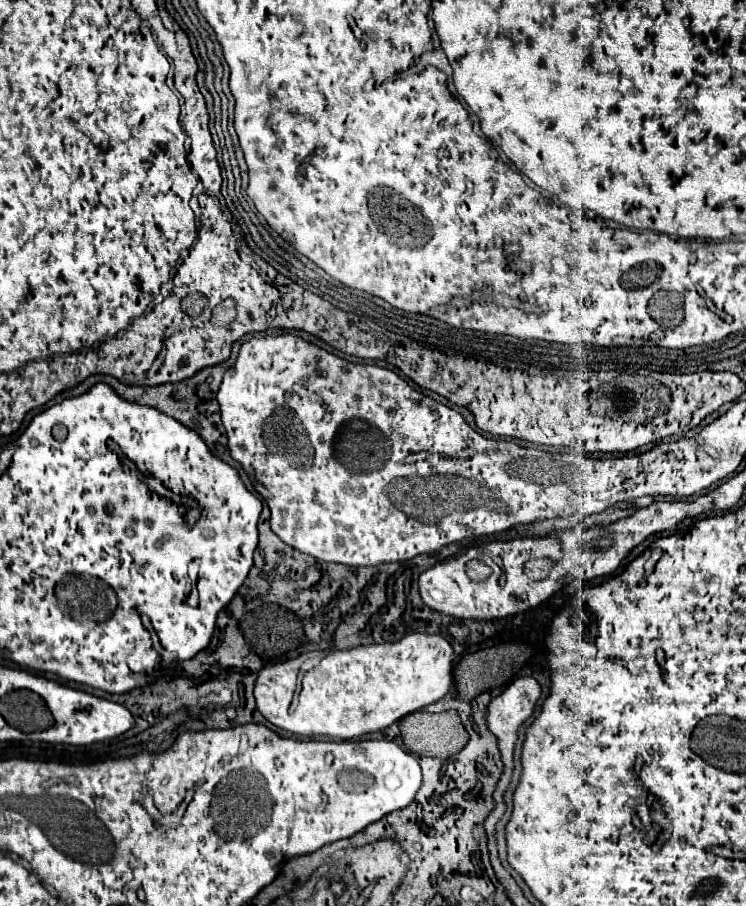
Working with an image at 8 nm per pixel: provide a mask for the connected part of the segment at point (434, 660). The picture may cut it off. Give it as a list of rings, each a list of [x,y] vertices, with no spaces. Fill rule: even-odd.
[[[414,632],[414,634],[406,634],[406,636],[404,636],[404,638],[400,638],[400,640],[396,640],[396,642],[382,642],[382,644],[368,644],[368,646],[356,646],[356,648],[350,648],[350,650],[328,650],[328,652],[322,652],[322,654],[320,654],[320,652],[306,652],[306,654],[302,654],[302,656],[298,656],[298,658],[294,658],[294,660],[286,660],[286,662],[276,662],[276,664],[268,664],[268,666],[264,666],[264,668],[262,668],[262,670],[260,670],[260,672],[258,672],[258,678],[256,678],[256,684],[254,684],[254,698],[256,698],[256,706],[258,706],[258,710],[260,710],[260,714],[262,714],[262,716],[264,716],[264,718],[266,718],[266,720],[268,720],[268,722],[270,722],[270,724],[274,724],[274,726],[278,726],[278,728],[282,728],[282,730],[286,730],[286,732],[290,732],[290,734],[296,734],[296,736],[308,736],[308,738],[310,738],[310,736],[318,736],[318,734],[320,734],[320,736],[330,736],[330,738],[340,738],[340,740],[354,740],[354,738],[360,738],[360,736],[364,736],[364,734],[370,734],[370,732],[380,732],[380,730],[384,730],[384,728],[388,728],[388,726],[390,726],[390,724],[394,724],[394,722],[396,722],[396,720],[400,720],[400,718],[404,718],[404,716],[406,716],[406,714],[410,714],[410,712],[416,712],[416,710],[420,710],[420,708],[424,708],[424,706],[428,706],[428,704],[432,704],[432,702],[436,702],[436,700],[440,700],[440,698],[442,698],[442,696],[444,696],[444,694],[446,694],[446,692],[448,692],[448,690],[450,690],[450,686],[452,686],[452,664],[454,664],[454,650],[452,650],[452,646],[450,646],[450,642],[448,642],[448,640],[446,640],[446,638],[442,638],[442,636],[436,636],[436,634],[424,634],[424,632]],[[302,668],[306,668],[306,670],[304,670],[304,674],[302,674],[302,688],[300,688],[300,694],[298,694],[298,706],[296,706],[296,710],[294,710],[294,712],[290,712],[290,704],[292,704],[292,696],[294,696],[294,692],[296,692],[296,686],[298,686],[298,674],[300,674],[300,670],[302,670]]]

